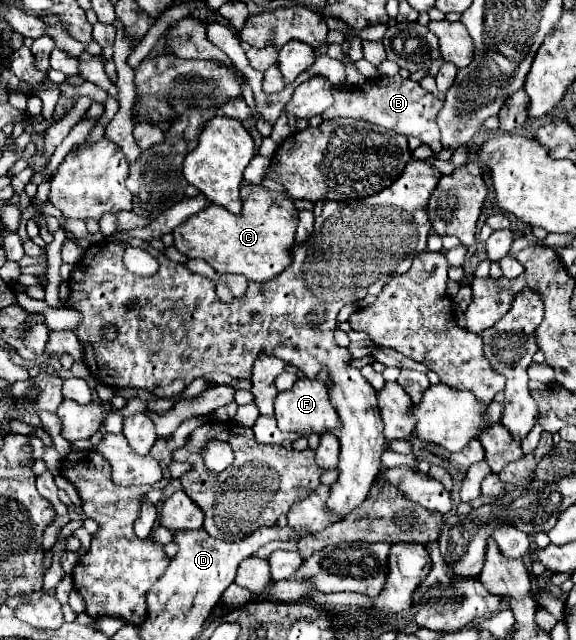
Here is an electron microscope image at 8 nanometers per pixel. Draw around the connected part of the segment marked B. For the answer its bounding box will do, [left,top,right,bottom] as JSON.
[320,75,444,151]

